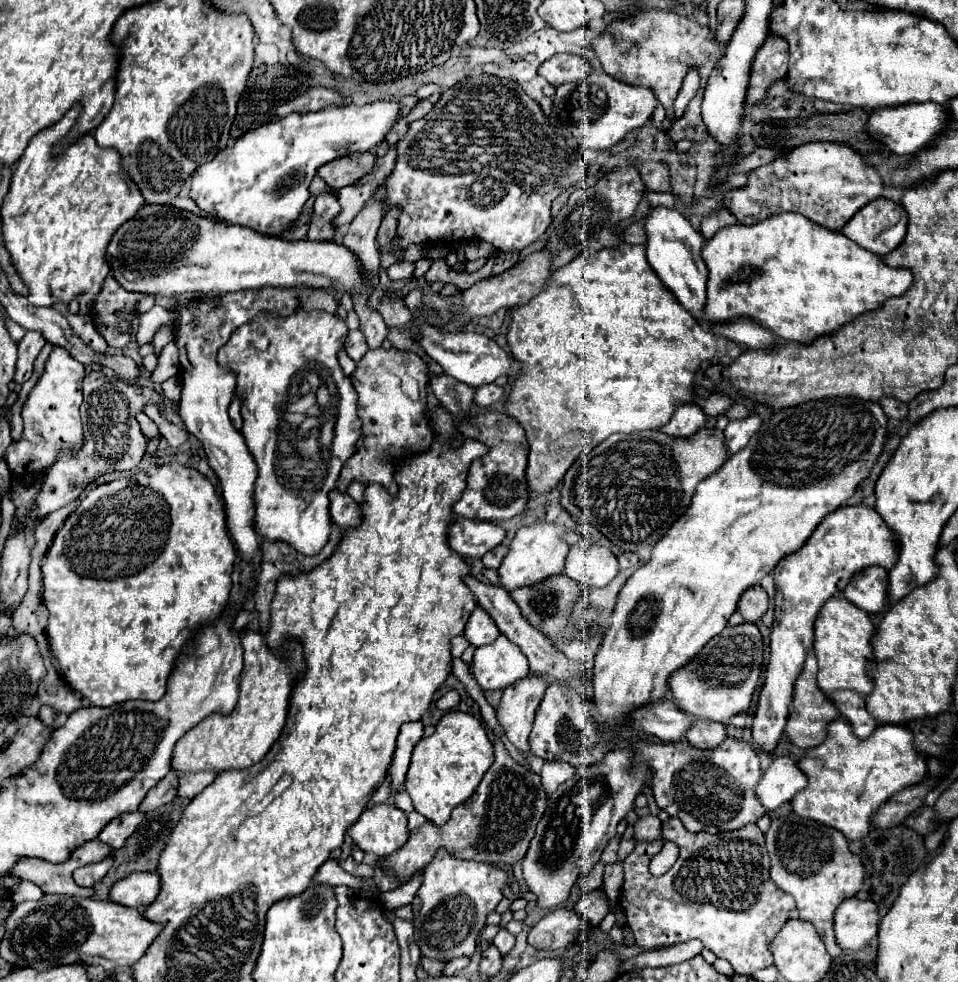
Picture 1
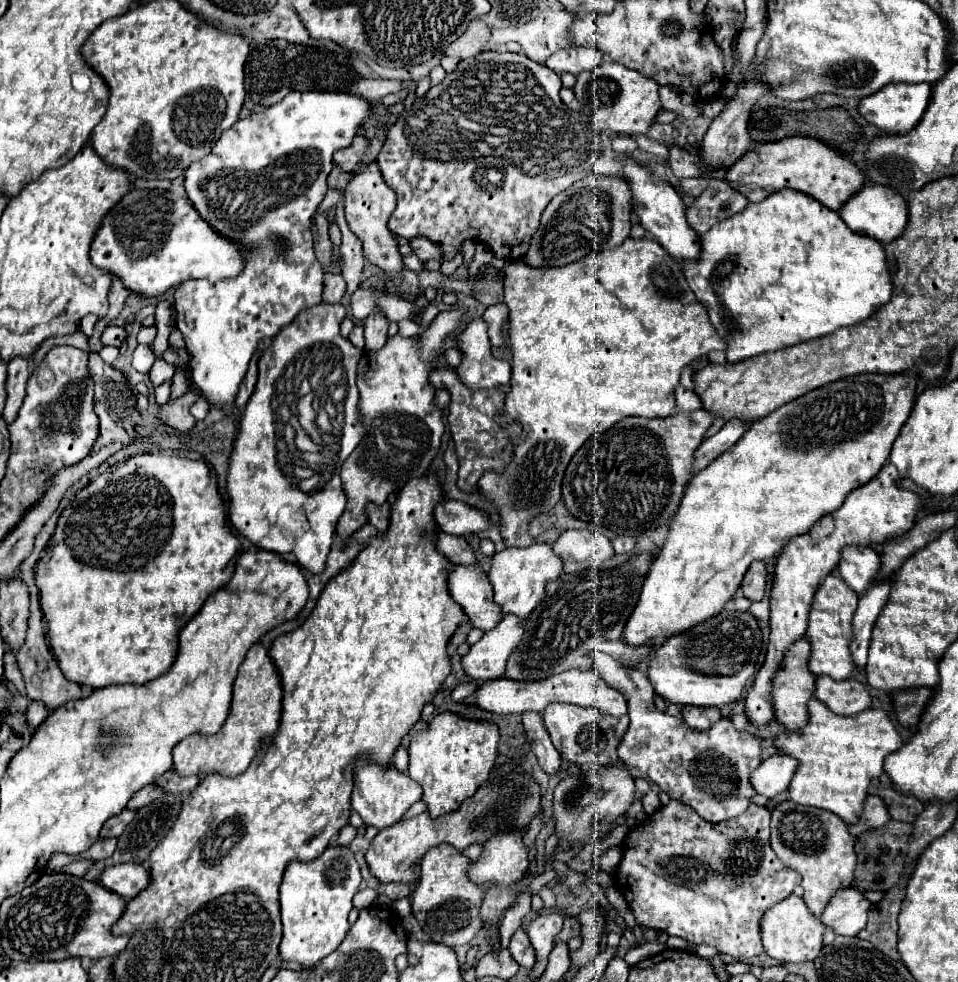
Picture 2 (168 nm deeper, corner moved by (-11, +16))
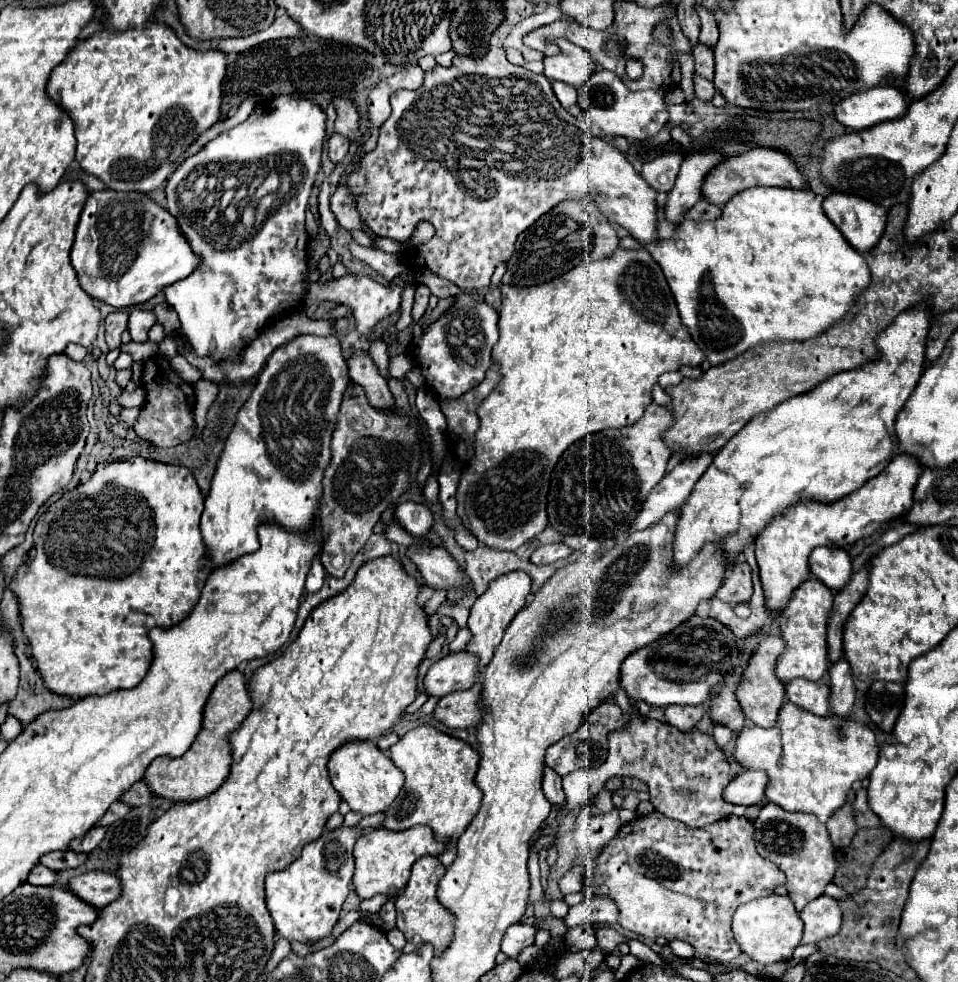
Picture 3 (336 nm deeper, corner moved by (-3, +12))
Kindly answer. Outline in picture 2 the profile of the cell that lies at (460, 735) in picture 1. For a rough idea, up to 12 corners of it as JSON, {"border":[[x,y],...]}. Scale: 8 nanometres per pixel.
{"border":[[436,714],[412,736],[408,774],[430,818],[488,782],[494,724]]}

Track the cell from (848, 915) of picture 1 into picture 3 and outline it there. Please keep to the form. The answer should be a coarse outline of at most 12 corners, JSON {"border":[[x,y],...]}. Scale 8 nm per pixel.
{"border":[[818,896],[800,912],[802,944],[836,936],[842,928],[840,902]]}

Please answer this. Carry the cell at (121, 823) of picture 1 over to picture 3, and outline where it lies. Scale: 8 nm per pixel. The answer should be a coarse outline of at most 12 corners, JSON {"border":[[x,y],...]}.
{"border":[[104,826],[72,842],[76,852],[92,852],[106,834]]}

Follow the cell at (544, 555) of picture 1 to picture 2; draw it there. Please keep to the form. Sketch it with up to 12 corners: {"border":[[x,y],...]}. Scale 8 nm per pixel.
{"border":[[550,544],[504,548],[488,574],[500,614],[524,620],[562,576]]}

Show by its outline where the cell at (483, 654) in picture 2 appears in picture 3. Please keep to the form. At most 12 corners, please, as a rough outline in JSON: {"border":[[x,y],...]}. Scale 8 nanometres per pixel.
{"border":[[468,650],[440,658],[426,674],[430,696],[468,690],[480,658]]}

